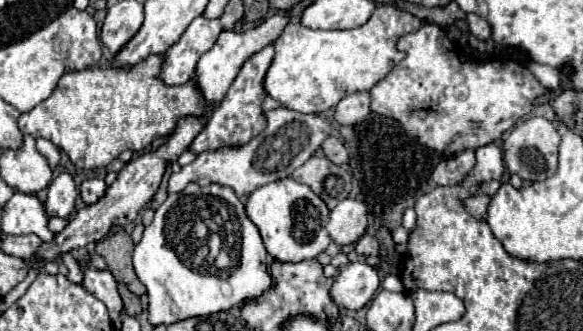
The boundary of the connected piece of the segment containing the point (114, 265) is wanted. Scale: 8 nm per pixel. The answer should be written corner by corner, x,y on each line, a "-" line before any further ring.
116,231
110,237
96,243
96,253
104,257
108,263
108,269
116,277
116,281
122,281
134,295
142,297
146,293
146,287
138,281
134,267
132,267
132,251
134,243
126,231

